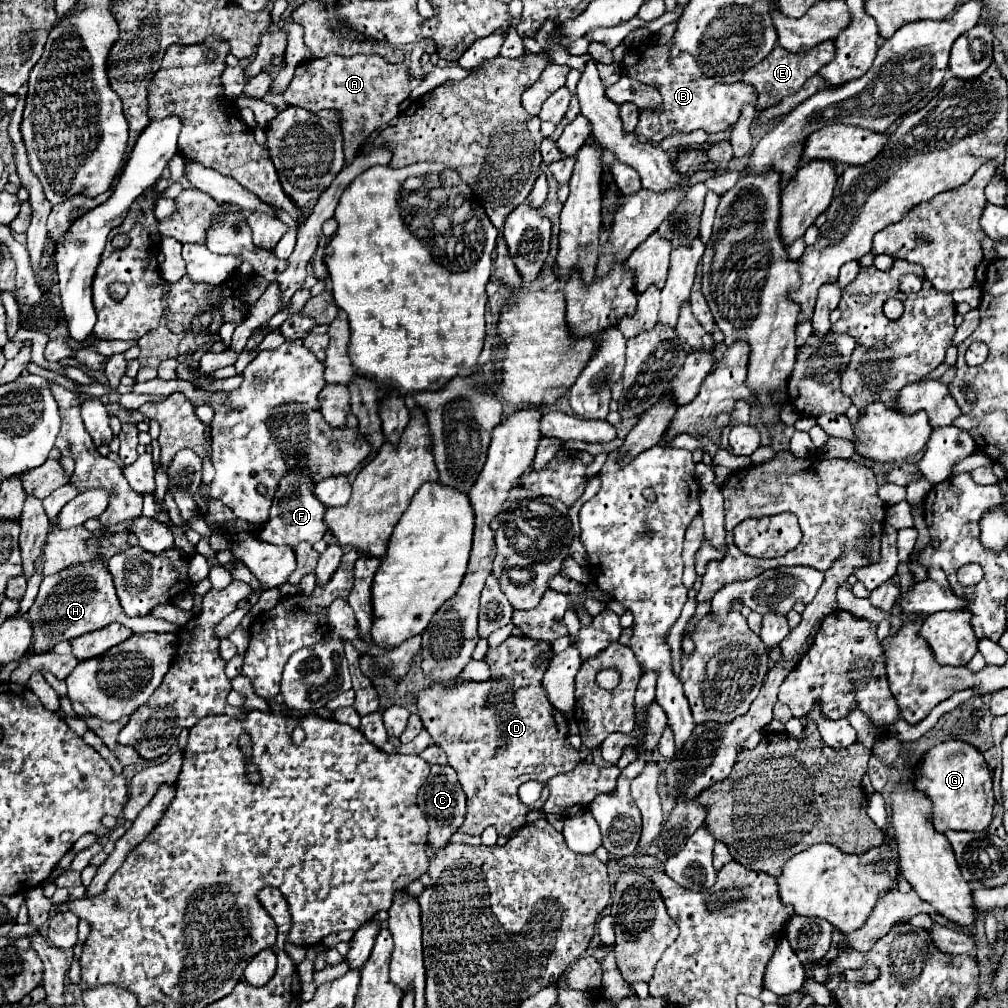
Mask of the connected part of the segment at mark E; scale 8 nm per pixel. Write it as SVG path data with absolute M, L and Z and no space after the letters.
M823 41L821 45L815 45L813 49L809 49L807 53L789 53L787 49L783 49L781 45L777 45L761 63L757 63L755 67L751 67L745 75L743 81L753 85L759 93L759 101L757 101L757 109L765 109L769 105L779 103L781 99L797 93L803 83L815 75L823 65L827 65L833 59L835 53L835 45L833 41Z

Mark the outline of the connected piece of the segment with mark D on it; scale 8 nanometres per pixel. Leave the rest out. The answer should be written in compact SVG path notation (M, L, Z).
M511 635L501 645L491 647L483 657L483 661L491 669L491 679L461 681L453 685L435 683L433 687L427 687L419 693L417 697L419 717L425 729L429 731L433 743L447 753L447 761L457 771L459 783L467 795L467 813L461 829L457 829L459 833L481 835L483 829L491 825L497 829L499 835L503 837L509 835L515 827L523 827L525 815L531 809L541 809L549 797L549 789L545 787L541 797L533 805L525 805L517 795L517 789L521 787L521 783L535 779L545 785L551 777L559 773L569 773L579 765L581 761L579 753L571 745L567 745L567 737L569 737L567 717L551 705L547 691L541 683L551 659L539 665L537 661L541 655L551 655L551 653L553 653L553 647L545 645L545 641L529 641L529 637Z

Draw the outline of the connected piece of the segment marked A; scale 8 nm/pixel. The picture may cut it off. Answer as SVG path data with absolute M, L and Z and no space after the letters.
M327 55L297 65L295 77L283 93L287 105L297 105L307 111L337 109L341 113L341 127L345 139L345 163L353 163L363 141L381 125L389 125L399 115L399 103L421 83L419 77L409 77L405 63L391 65L379 55L339 57Z

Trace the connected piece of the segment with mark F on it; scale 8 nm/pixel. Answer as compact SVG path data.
M289 469L289 473L285 473L285 477L281 477L279 481L279 487L273 497L269 521L263 525L259 539L273 545L291 545L291 547L299 545L301 541L309 541L309 543L321 541L323 535L327 533L323 523L325 505L321 505L317 497L313 497L313 487L315 483L311 479L309 469Z

